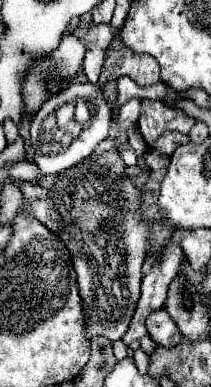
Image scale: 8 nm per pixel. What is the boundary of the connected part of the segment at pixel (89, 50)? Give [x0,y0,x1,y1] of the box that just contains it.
[74,22,114,84]

